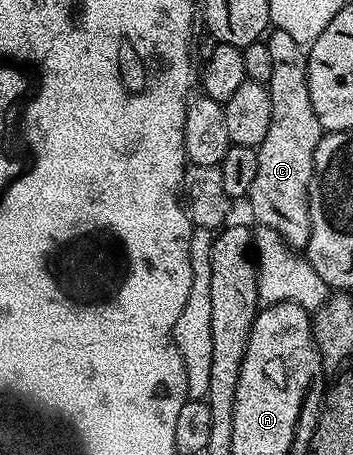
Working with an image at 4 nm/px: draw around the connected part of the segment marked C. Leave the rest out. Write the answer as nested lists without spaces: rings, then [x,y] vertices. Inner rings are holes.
[[[281,28],[269,31],[266,43],[270,50],[270,78],[267,82],[270,130],[266,130],[266,138],[262,138],[256,149],[258,178],[254,178],[254,186],[250,186],[246,204],[252,207],[252,216],[259,227],[276,231],[290,249],[304,250],[312,233],[308,191],[314,170],[314,150],[322,129],[318,114],[314,114],[314,102],[310,102],[305,49]]]

